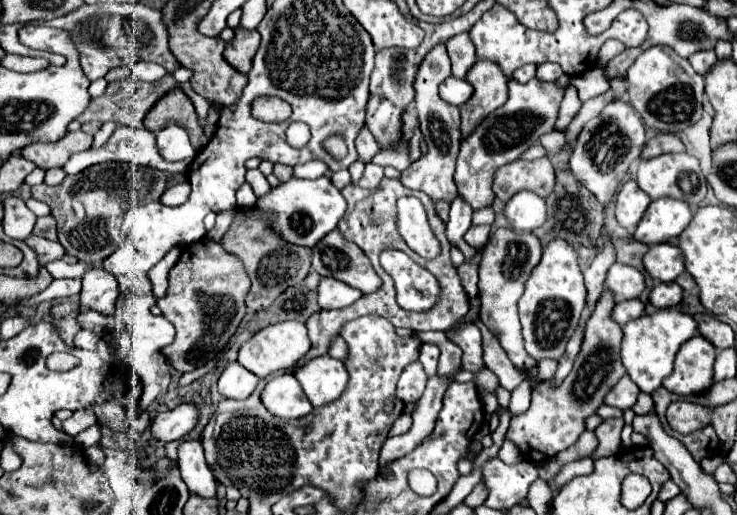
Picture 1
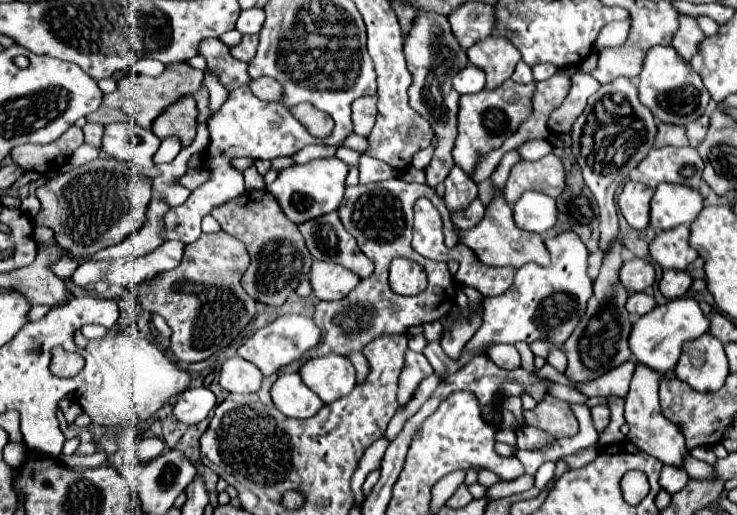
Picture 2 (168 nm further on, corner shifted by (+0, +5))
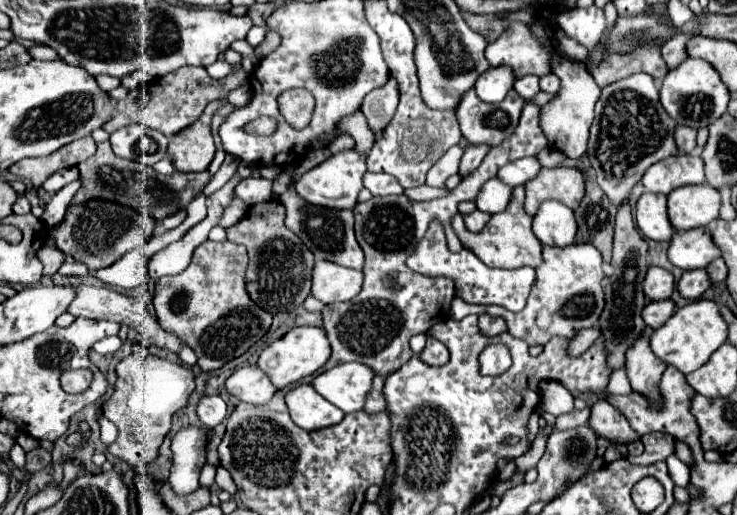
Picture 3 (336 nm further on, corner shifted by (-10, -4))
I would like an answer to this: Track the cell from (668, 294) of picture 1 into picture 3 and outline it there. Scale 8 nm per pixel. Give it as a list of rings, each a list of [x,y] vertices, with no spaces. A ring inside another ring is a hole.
[[[690,270],[682,274],[678,282],[678,292],[686,300],[696,300],[706,292],[708,286],[710,286],[710,278],[704,270]]]

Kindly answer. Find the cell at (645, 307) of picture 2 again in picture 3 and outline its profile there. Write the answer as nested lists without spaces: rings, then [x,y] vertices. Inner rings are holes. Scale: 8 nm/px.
[[[672,300],[648,302],[642,310],[642,318],[648,324],[648,328],[652,328],[652,330],[660,328],[672,314],[674,314],[674,302]]]

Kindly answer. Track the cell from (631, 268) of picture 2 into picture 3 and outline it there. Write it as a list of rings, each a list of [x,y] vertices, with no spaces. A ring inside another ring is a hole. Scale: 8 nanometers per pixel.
[[[648,268],[648,274],[642,282],[644,294],[648,300],[668,300],[674,290],[674,276],[664,268]]]

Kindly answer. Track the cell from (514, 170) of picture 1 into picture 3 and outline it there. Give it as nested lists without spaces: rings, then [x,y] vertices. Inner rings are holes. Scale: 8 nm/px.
[[[542,168],[536,178],[524,184],[524,188],[524,210],[526,214],[534,216],[544,200],[558,200],[568,208],[576,208],[584,196],[584,178],[576,168]]]

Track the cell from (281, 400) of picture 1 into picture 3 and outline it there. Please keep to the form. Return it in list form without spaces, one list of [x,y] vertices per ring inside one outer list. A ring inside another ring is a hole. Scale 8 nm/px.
[[[300,384],[286,392],[286,406],[294,424],[306,430],[334,426],[344,418],[344,412],[322,398],[310,384]]]

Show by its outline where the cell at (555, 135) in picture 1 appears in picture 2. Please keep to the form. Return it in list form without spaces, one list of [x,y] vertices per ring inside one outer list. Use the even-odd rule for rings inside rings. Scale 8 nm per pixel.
[[[538,139],[538,141],[528,141],[528,143],[520,145],[516,151],[522,159],[532,161],[532,159],[540,159],[540,157],[548,155],[552,151],[552,145],[546,139]]]

